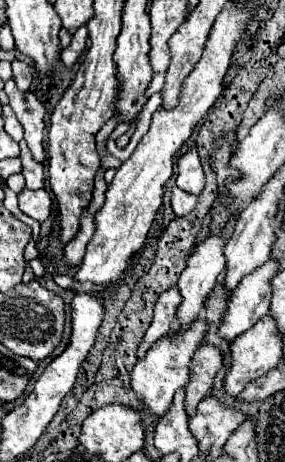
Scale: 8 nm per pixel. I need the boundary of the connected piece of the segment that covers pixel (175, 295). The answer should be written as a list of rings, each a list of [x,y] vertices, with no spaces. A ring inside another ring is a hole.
[[[171,287],[167,289],[157,305],[155,305],[155,315],[153,315],[153,323],[149,325],[149,329],[145,331],[145,337],[139,345],[139,357],[143,357],[151,345],[155,341],[159,341],[163,335],[167,335],[171,331],[171,325],[177,321],[177,309],[181,305],[181,293],[177,287]]]

